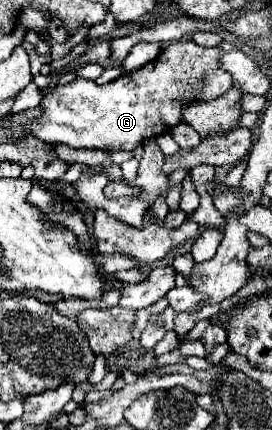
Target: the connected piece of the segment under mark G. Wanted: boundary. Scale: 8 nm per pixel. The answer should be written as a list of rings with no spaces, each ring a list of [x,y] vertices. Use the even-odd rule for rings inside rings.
[[[176,41],[166,45],[160,55],[144,65],[138,71],[124,73],[116,81],[110,81],[106,85],[96,85],[90,79],[76,77],[72,83],[56,87],[48,91],[40,103],[42,115],[28,121],[24,129],[32,133],[36,139],[48,143],[48,145],[68,145],[72,149],[114,149],[114,151],[134,151],[136,145],[158,137],[160,133],[166,133],[170,127],[178,125],[182,121],[182,109],[188,103],[194,101],[212,101],[224,95],[230,89],[230,77],[228,73],[220,73],[216,67],[216,61],[220,59],[218,47],[200,47],[192,41]]]

